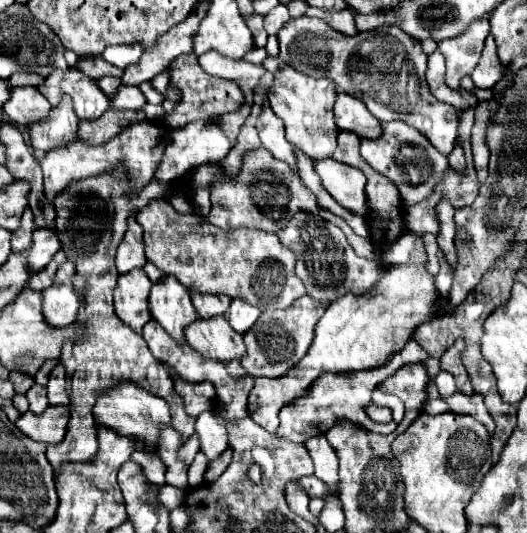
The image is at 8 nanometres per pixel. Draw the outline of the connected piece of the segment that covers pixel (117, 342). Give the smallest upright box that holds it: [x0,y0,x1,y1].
[47,166,195,478]

